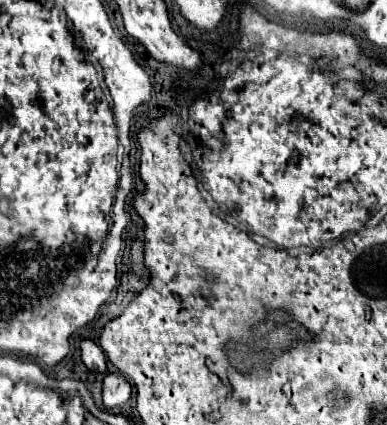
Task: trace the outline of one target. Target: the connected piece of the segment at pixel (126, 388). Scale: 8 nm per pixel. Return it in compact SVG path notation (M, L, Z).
M107 373L103 381L103 405L107 409L119 407L131 399L131 385L121 375Z

